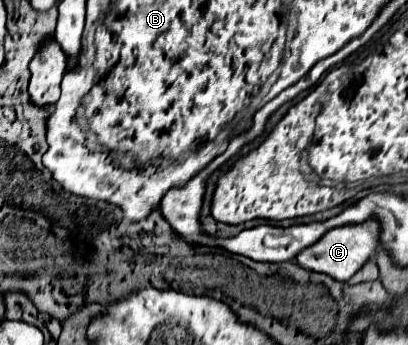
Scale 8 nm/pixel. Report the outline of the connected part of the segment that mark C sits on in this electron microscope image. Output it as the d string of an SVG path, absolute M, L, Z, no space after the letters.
M377 217L367 219L365 223L355 223L355 225L345 225L345 227L335 227L329 229L313 247L307 247L301 251L295 261L311 271L317 273L327 273L339 281L347 281L381 245L381 223L377 223Z

